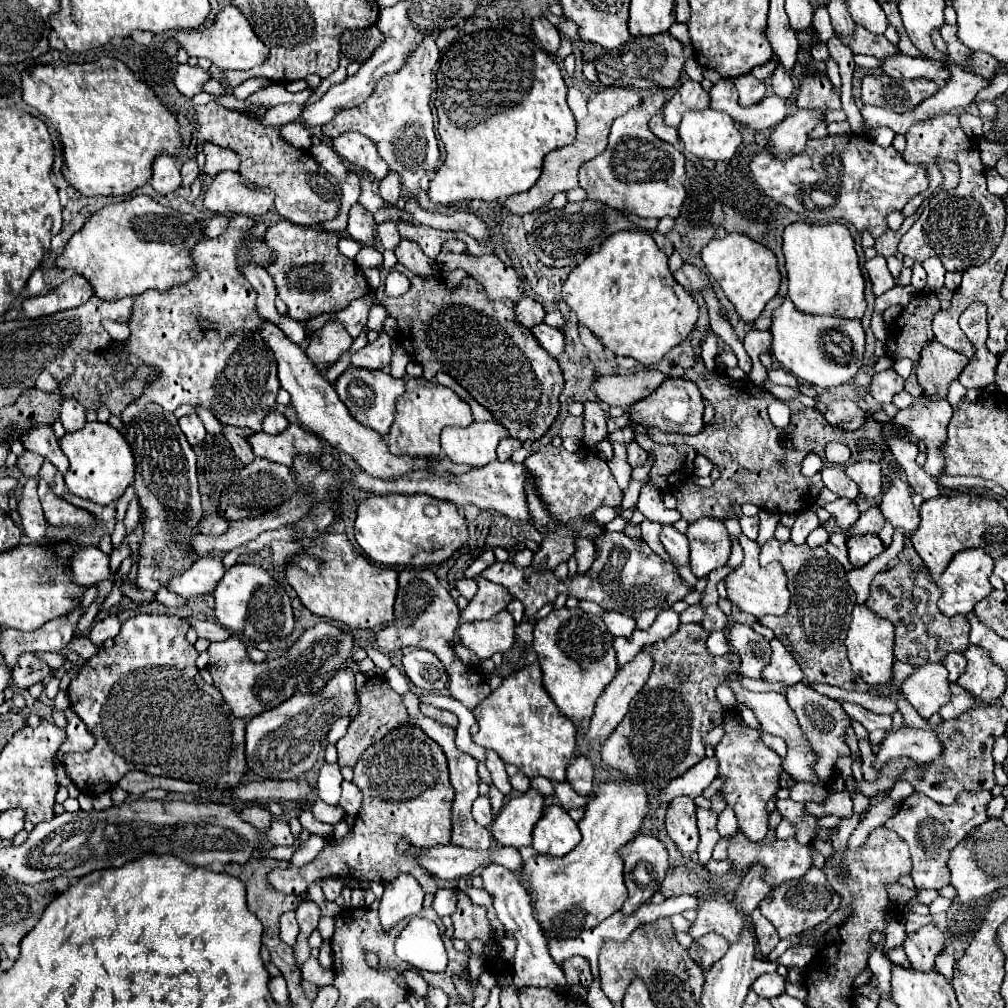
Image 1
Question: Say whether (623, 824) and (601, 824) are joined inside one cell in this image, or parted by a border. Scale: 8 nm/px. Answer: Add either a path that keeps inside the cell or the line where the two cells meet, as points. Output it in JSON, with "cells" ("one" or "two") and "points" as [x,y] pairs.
{"cells":"one","points":[[624,834]]}

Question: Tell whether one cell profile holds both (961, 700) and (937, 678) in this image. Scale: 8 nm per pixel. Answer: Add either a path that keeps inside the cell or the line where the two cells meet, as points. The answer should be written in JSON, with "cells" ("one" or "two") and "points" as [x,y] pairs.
{"cells":"two","points":[[938,713],[940,711],[940,708],[942,708],[942,706],[945,706],[952,697],[952,691],[950,690],[951,683]]}

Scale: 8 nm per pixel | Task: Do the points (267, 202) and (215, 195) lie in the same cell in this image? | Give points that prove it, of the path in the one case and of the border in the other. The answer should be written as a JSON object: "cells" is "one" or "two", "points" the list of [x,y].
{"cells":"one","points":[[238,193],[219,202]]}

